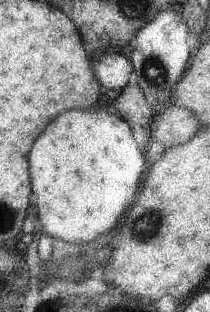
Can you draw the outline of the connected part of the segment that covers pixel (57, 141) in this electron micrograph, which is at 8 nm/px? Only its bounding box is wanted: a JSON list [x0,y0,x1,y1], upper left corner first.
[29,109,145,248]

